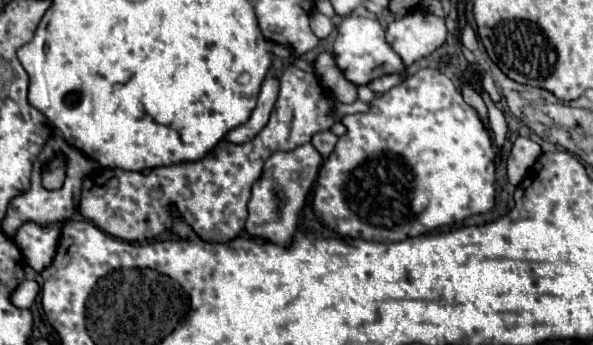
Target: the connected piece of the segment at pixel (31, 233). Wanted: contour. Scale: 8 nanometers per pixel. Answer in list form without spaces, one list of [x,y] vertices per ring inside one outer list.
[[[24,222],[16,232],[16,244],[22,250],[24,260],[34,272],[42,272],[52,264],[56,246],[62,234],[62,224],[54,222],[40,226],[36,222]]]

